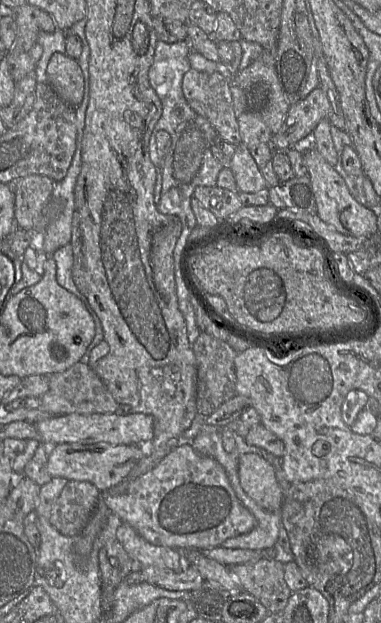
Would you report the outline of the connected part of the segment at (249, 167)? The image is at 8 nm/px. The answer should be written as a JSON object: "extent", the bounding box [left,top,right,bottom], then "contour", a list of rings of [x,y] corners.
{"extent":[230,143,267,193],"contour":[[[241,143],[230,161],[237,191],[244,193],[260,193],[267,189],[267,184],[260,172],[260,168],[252,158],[249,149]]]}

